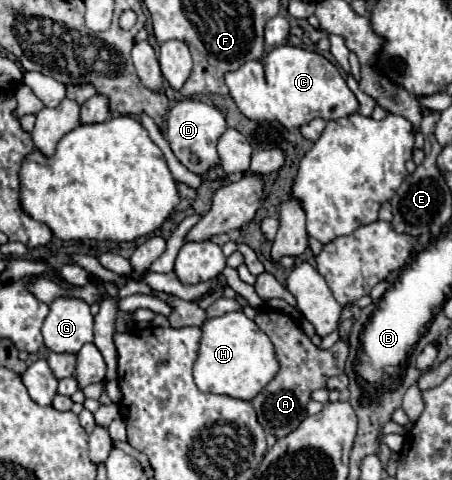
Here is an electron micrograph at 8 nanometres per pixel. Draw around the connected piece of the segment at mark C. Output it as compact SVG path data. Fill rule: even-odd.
M278 45L264 63L248 61L238 71L226 75L226 85L238 109L252 121L280 121L286 129L302 127L304 123L322 117L334 121L358 111L358 101L348 89L340 71L316 51L296 45ZM278 101L278 103L276 103ZM288 109L288 111L286 111Z

